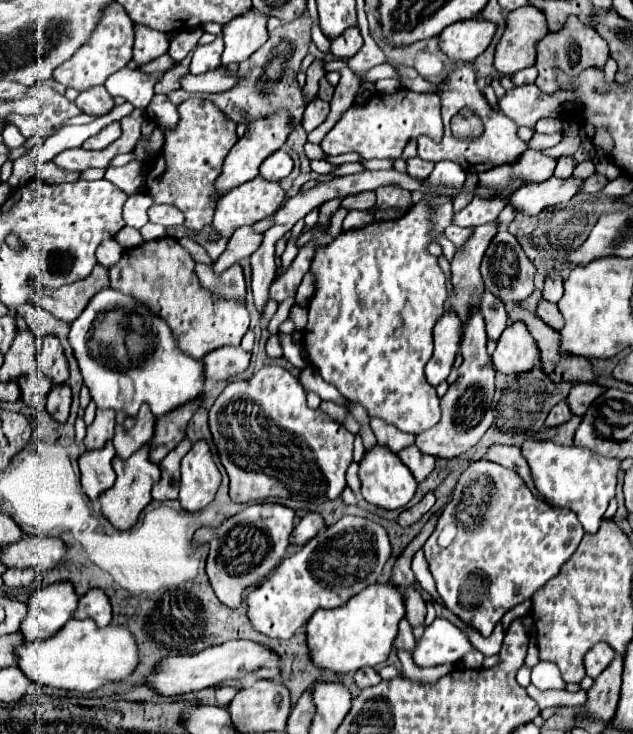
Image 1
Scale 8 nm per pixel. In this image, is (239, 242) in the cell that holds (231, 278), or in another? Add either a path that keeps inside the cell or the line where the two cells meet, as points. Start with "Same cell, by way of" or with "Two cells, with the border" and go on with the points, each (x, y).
Two cells, with the border (211, 266), (212, 271), (217, 276), (220, 276), (222, 273), (224, 273), (226, 269), (229, 269), (234, 263), (240, 263)

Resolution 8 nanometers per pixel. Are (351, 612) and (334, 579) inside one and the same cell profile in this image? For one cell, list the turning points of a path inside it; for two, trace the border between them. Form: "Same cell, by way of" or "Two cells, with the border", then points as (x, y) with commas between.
Two cells, with the border (304, 629), (310, 617), (317, 610), (341, 607), (352, 597), (360, 593), (360, 591), (378, 582)

